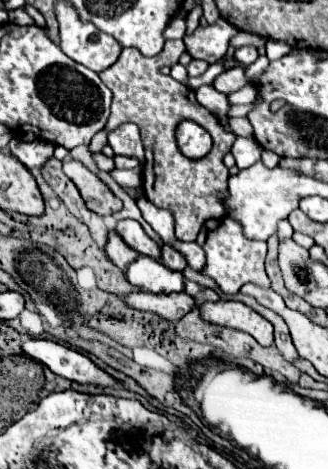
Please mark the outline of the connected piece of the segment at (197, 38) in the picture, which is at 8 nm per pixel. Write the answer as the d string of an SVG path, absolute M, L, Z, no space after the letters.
M222 19L206 27L198 25L190 35L184 35L186 51L192 59L204 59L208 63L220 61L228 50L230 39L238 32L234 25L230 27L230 23Z

